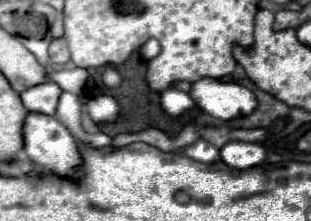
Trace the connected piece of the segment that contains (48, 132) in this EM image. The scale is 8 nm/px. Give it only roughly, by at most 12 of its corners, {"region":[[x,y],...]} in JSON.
{"region":[[27,113],[23,149],[31,161],[77,179],[81,155],[67,127]]}

